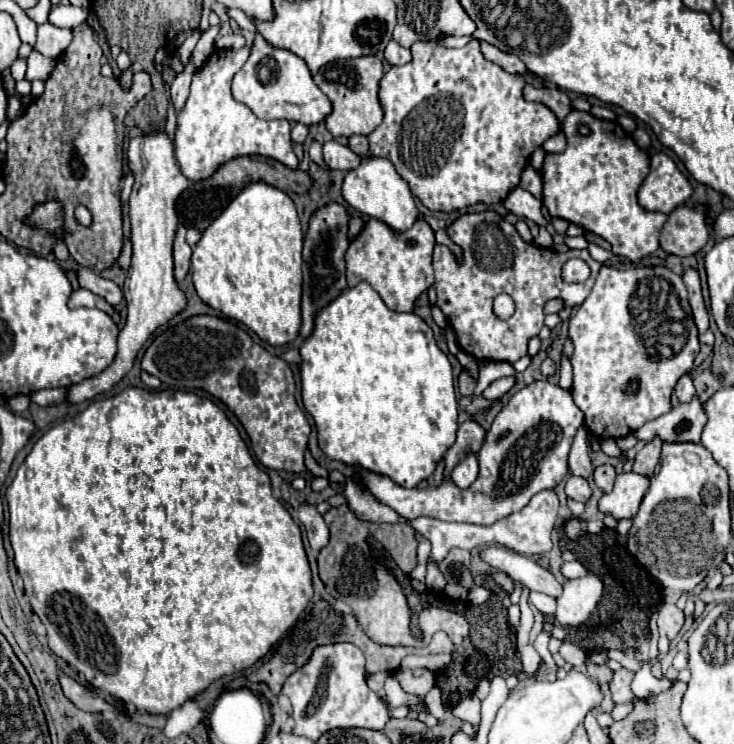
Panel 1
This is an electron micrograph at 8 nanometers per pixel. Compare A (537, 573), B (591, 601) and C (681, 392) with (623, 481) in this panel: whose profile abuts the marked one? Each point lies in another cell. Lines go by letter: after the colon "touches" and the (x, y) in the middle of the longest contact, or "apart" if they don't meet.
A: apart
B: apart
C: apart

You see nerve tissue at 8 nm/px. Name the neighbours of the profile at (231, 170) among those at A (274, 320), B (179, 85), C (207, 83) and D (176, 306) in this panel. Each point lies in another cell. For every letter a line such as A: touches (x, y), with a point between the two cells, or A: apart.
A: touches (240, 191)
B: apart
C: touches (246, 155)
D: touches (176, 202)

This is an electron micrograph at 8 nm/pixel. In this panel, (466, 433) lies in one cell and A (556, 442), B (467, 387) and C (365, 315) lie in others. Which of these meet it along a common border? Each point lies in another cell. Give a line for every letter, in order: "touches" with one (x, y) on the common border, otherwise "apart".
A: touches (481, 443)
B: apart
C: touches (452, 442)

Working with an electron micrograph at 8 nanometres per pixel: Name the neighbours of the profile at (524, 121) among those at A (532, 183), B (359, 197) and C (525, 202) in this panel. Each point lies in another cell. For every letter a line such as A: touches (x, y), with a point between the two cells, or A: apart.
A: touches (521, 174)
B: touches (396, 171)
C: touches (510, 192)

